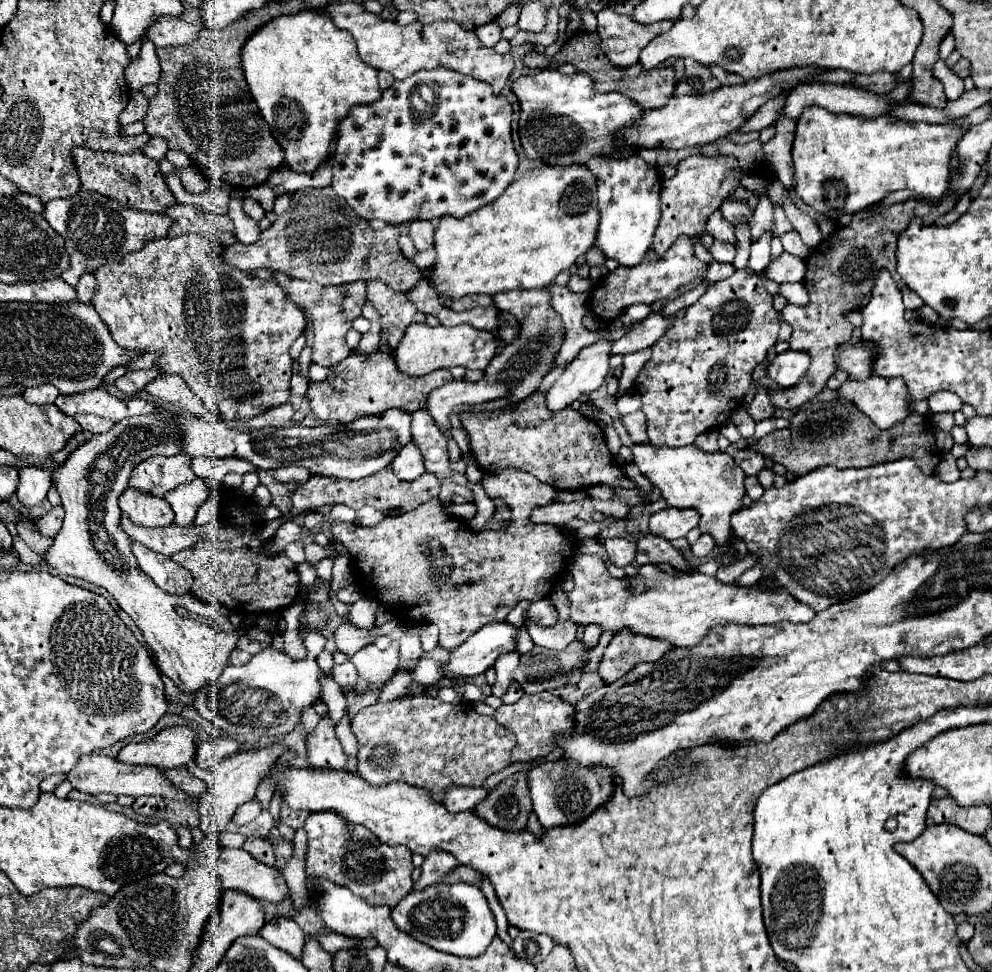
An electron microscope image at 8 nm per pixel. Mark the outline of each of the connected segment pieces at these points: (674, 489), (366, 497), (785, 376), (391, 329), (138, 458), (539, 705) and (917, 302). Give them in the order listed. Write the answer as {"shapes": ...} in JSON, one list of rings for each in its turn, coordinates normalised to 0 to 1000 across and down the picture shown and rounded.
{"shapes":[[[[639,457],[637,475],[645,481],[645,486],[655,492],[659,500],[665,502],[667,512],[673,521],[679,523],[702,523],[706,527],[706,547],[720,551],[724,562],[732,562],[738,553],[736,529],[748,523],[750,510],[750,486],[738,475],[738,469],[732,465],[710,465],[704,459],[661,459],[661,457]]],[[[387,481],[375,490],[363,492],[363,494],[343,494],[337,490],[321,490],[319,488],[308,498],[302,498],[294,506],[294,529],[317,525],[319,521],[327,521],[327,519],[349,519],[357,525],[361,525],[365,521],[375,521],[375,523],[387,527],[389,531],[401,531],[405,527],[421,523],[421,519],[425,519],[442,508],[444,508],[444,496],[438,490],[433,490],[431,486],[427,486],[417,496],[401,494],[397,490],[397,486],[391,481]]],[[[792,360],[788,364],[784,364],[778,374],[776,374],[776,389],[784,395],[784,397],[800,397],[808,385],[815,381],[817,377],[817,366],[815,362],[806,362],[806,360]]],[[[371,288],[369,300],[371,309],[379,315],[385,327],[381,360],[387,364],[395,364],[401,350],[405,348],[405,342],[417,331],[427,331],[429,325],[421,321],[421,317],[411,309],[407,300],[397,300],[385,288]]],[[[159,422],[147,428],[133,428],[127,432],[117,434],[109,444],[105,447],[95,447],[87,457],[83,457],[81,461],[77,461],[67,477],[60,477],[58,481],[54,481],[54,498],[56,504],[60,506],[63,512],[63,521],[67,525],[65,531],[65,539],[58,547],[58,551],[54,553],[54,560],[42,570],[44,580],[48,586],[56,588],[56,591],[69,591],[69,593],[77,593],[83,595],[87,599],[93,599],[105,607],[109,607],[115,617],[119,619],[119,623],[139,642],[139,646],[143,648],[145,658],[149,660],[149,665],[157,671],[157,681],[159,687],[177,702],[177,706],[181,706],[185,712],[198,712],[204,704],[214,704],[216,700],[220,700],[220,693],[224,693],[224,687],[230,683],[230,675],[232,671],[238,667],[238,658],[240,652],[238,650],[224,650],[218,648],[214,644],[208,644],[206,640],[200,638],[192,638],[192,636],[183,636],[175,630],[177,623],[184,623],[194,631],[200,631],[211,638],[220,637],[220,632],[231,632],[231,628],[223,621],[207,620],[195,615],[193,611],[184,613],[173,613],[167,611],[165,607],[161,607],[155,597],[151,597],[151,593],[147,593],[137,576],[135,570],[131,568],[131,558],[127,553],[127,549],[121,543],[121,523],[119,523],[119,510],[127,504],[129,494],[131,494],[131,486],[133,481],[151,471],[151,469],[177,469],[183,467],[183,447],[175,434],[175,430],[171,430],[169,424]]],[[[544,712],[544,714],[528,714],[518,724],[506,724],[498,733],[498,739],[508,749],[512,749],[514,753],[520,755],[516,784],[534,784],[534,782],[540,782],[544,778],[552,778],[558,772],[563,757],[567,757],[579,749],[581,737],[579,737],[579,728],[569,718],[565,718],[556,712]]],[[[917,298],[910,299],[909,307],[914,319],[924,319],[931,314],[929,308]]]]}

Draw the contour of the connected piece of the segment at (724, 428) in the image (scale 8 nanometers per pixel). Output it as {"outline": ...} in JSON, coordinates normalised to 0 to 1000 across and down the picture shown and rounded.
{"outline":[[[737,433],[736,435],[729,436],[726,441],[725,445],[732,450],[736,456],[741,456],[747,452],[747,447],[744,441],[741,439],[741,436]]]}

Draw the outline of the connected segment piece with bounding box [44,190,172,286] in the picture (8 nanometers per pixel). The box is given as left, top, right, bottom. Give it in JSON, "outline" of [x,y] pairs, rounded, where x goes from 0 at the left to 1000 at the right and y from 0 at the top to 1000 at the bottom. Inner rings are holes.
{"outline":[[[85,195],[71,204],[50,206],[44,214],[44,224],[67,247],[71,276],[63,282],[63,286],[73,294],[79,292],[83,282],[97,280],[105,272],[119,272],[125,267],[127,261],[139,259],[149,247],[165,245],[173,230],[167,220],[139,218],[99,198]]]}

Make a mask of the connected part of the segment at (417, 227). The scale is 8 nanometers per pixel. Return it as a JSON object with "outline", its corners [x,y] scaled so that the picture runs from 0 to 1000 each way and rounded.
{"outline":[[[415,228],[413,230],[413,245],[421,259],[431,257],[438,251],[438,233],[433,228]]]}

